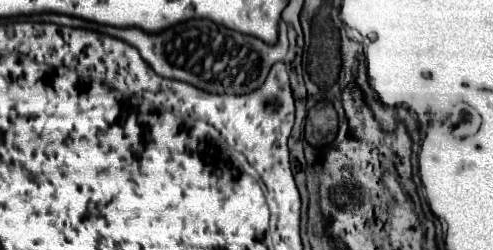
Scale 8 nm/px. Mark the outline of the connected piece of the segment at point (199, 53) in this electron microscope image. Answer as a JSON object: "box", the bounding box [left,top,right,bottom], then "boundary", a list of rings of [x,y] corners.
{"box":[98,18,288,94],"boundary":[[[200,18],[174,24],[156,34],[144,32],[140,28],[110,28],[104,24],[100,24],[98,32],[116,36],[136,46],[142,58],[152,66],[156,74],[164,78],[182,80],[196,88],[216,94],[248,94],[256,90],[266,80],[272,64],[284,60],[288,52],[288,36],[284,22],[280,22],[276,44],[266,44],[256,36],[246,36],[226,26],[220,26],[212,20],[200,20]]]}

